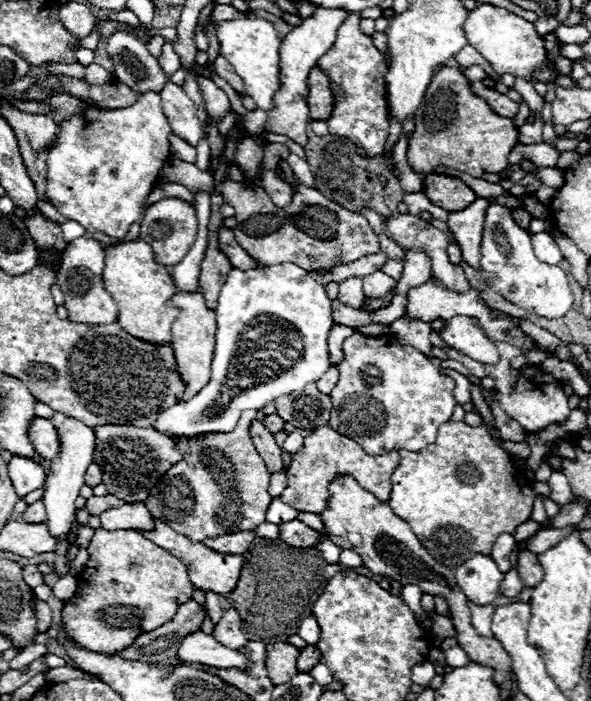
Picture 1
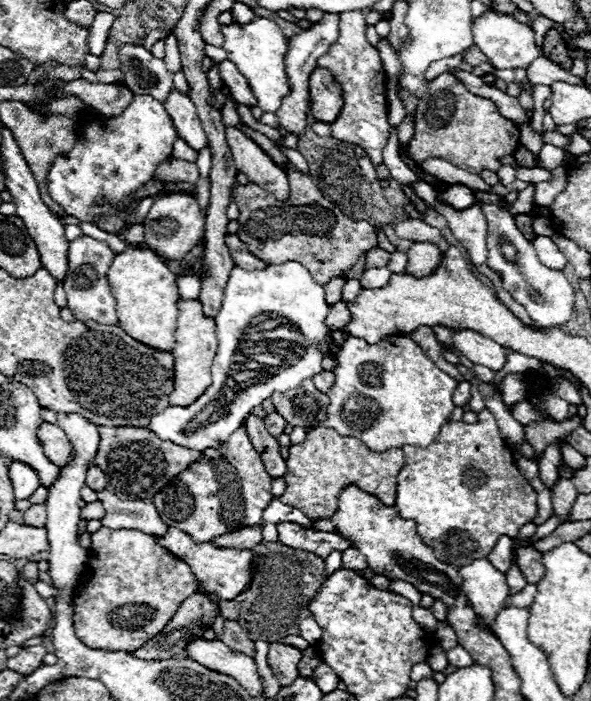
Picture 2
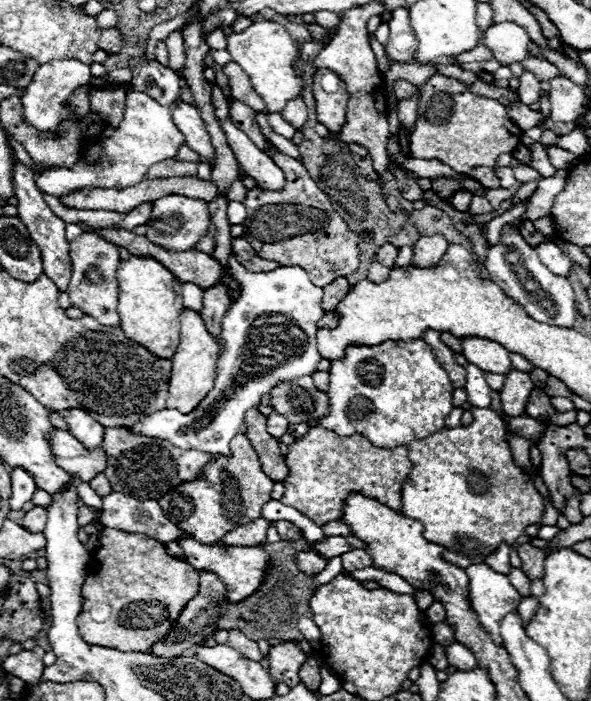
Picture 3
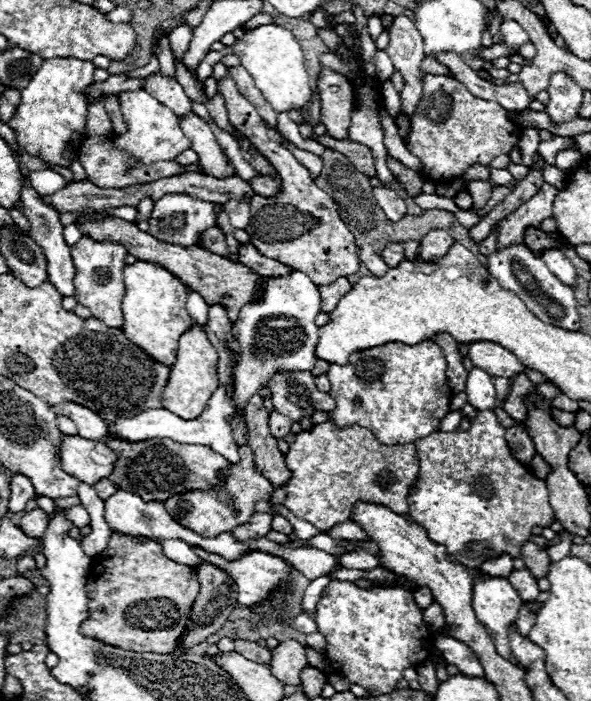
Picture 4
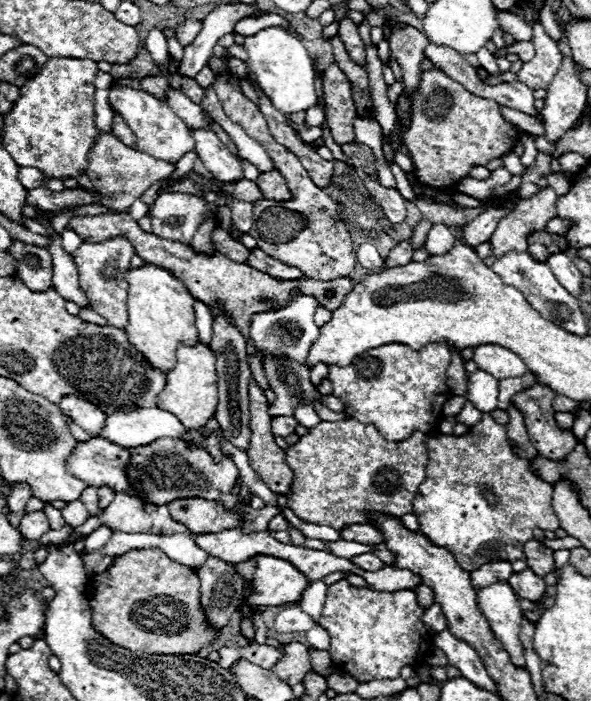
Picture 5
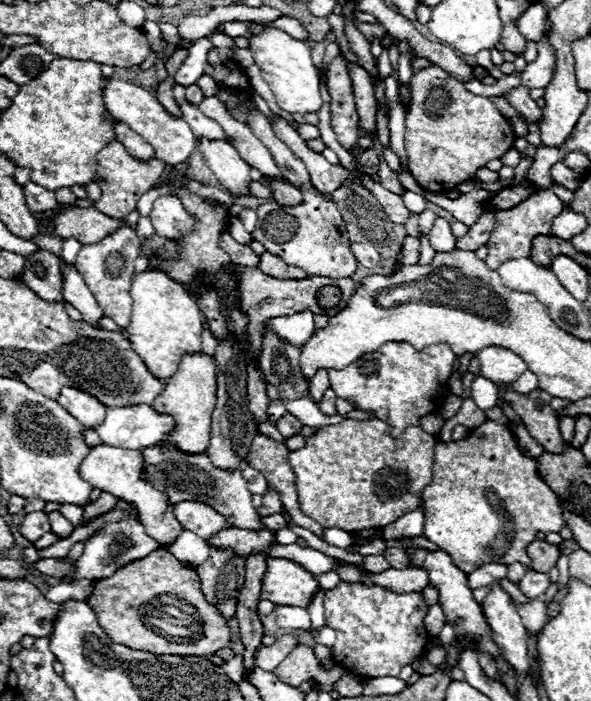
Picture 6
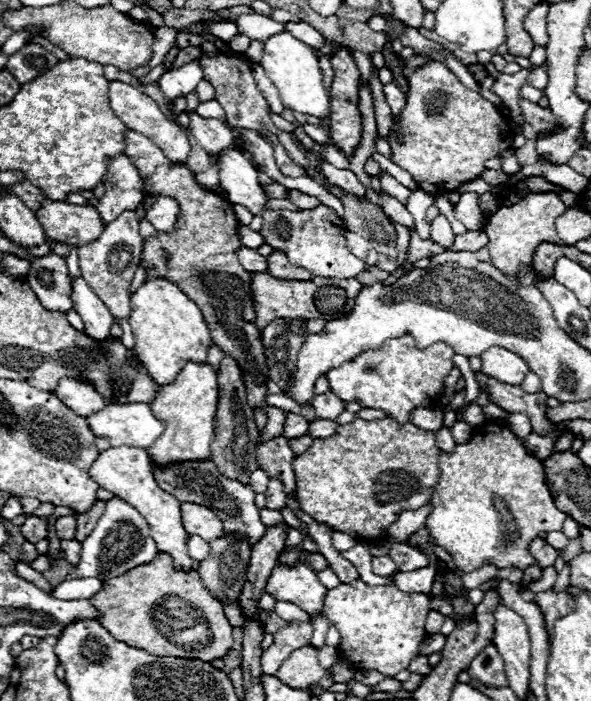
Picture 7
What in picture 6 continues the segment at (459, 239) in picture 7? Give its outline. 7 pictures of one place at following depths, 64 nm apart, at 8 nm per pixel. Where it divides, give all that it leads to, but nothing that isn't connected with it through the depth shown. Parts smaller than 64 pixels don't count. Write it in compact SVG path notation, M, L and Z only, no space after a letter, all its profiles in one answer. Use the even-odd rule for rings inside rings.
M482 212L478 222L472 224L462 238L456 238L456 248L478 250L490 240L492 226L496 226L496 212Z

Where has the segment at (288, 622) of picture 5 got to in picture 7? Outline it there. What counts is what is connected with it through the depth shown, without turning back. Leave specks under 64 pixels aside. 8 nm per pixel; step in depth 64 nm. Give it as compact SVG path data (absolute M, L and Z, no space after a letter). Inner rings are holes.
M276 602L276 606L274 606L274 612L282 618L282 620L286 620L286 622L292 622L292 620L310 620L310 616L304 612L304 610L300 610L298 606L294 606L294 604L290 604L290 602Z

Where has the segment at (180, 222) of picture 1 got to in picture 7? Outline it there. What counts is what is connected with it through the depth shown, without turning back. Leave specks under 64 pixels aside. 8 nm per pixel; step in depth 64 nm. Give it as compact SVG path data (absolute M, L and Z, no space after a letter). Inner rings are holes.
M158 196L158 200L144 214L144 218L152 222L158 232L172 232L178 220L178 202L170 196Z

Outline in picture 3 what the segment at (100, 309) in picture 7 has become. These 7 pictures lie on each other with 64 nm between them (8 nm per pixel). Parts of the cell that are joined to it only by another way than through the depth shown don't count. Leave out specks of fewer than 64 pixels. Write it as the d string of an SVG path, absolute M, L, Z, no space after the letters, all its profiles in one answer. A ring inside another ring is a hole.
M14 160L14 196L18 200L16 208L18 208L18 216L20 220L24 220L32 240L38 244L40 252L42 252L42 260L44 260L44 272L48 278L54 280L54 284L58 286L58 290L66 290L68 282L70 282L70 274L72 274L72 264L70 264L70 248L68 248L68 240L64 236L64 222L52 214L52 210L46 206L46 202L42 200L42 192L38 190L36 182L34 182L34 172L24 166L22 162Z

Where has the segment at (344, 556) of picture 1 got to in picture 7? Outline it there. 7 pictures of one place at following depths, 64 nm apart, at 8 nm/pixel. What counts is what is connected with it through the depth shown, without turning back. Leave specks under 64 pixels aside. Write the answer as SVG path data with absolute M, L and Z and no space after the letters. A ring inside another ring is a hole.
M374 556L372 558L372 572L378 576L390 576L396 572L396 564L390 556Z

